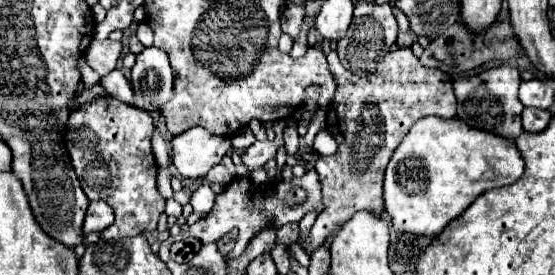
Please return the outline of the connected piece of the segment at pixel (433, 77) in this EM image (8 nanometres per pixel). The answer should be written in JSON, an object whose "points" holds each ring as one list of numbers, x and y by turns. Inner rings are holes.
{"points":[[397,48,389,52,379,70,371,76,355,76,341,66,337,52,327,54,329,70,337,80,337,92,327,112,327,130,337,138,339,150,333,156,321,156,315,162,315,170,321,180,323,212,317,216,307,238,299,240,299,246,311,254,327,236,337,232,339,224,349,220,357,210,383,212,383,174,387,162,405,136,411,124,425,116,455,118,457,100,451,88,451,76,425,68,411,52,411,48]]}

